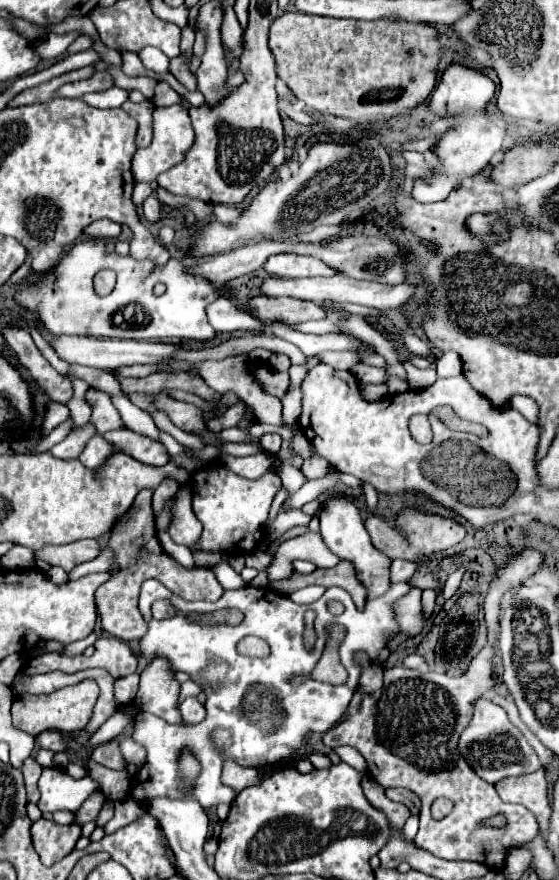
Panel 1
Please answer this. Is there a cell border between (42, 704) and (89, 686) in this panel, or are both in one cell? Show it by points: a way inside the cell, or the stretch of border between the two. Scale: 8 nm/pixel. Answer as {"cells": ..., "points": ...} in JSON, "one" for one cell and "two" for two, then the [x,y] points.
{"cells":"one","points":[[65,704]]}

